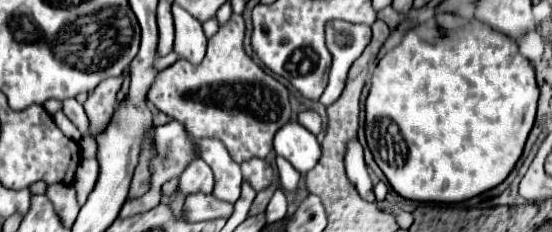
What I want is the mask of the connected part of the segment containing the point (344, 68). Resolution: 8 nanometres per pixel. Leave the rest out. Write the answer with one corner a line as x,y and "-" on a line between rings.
332,20
326,24
326,46
332,54
332,68
328,86
320,96
324,106
330,106
342,94
350,66
370,44
370,38
372,30
364,24
352,24
344,20

